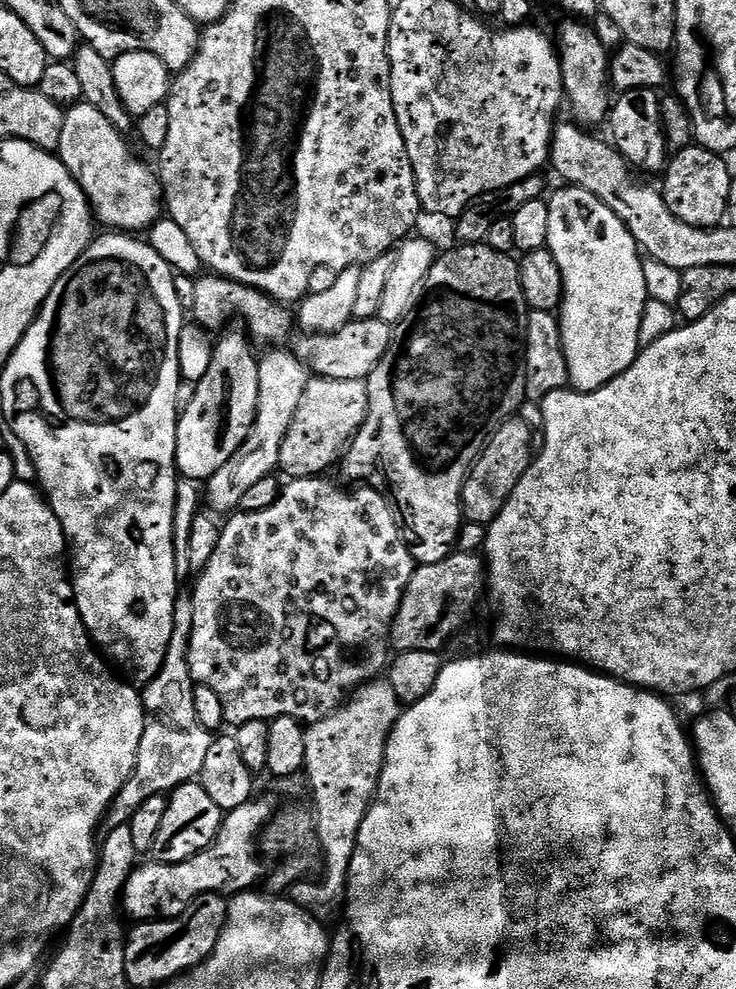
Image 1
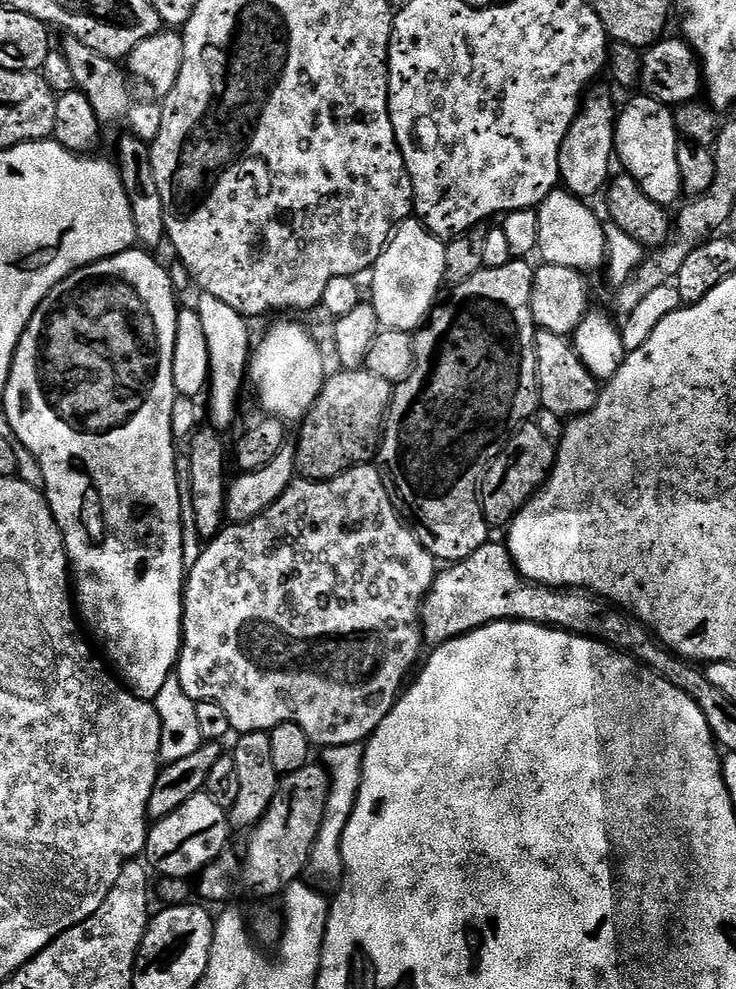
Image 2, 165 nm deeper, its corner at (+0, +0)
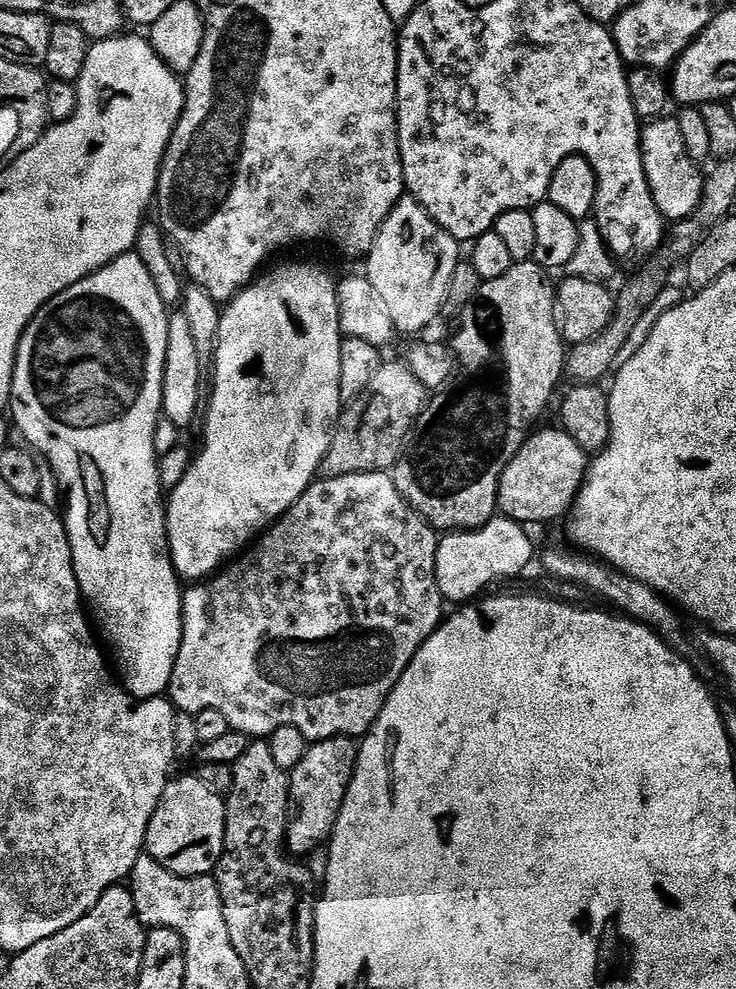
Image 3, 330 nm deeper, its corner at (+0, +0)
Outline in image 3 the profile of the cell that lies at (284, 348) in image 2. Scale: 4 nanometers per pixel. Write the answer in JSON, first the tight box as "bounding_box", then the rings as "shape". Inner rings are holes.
{"bounding_box":[166,264,342,582],"shape":[[[284,264],[281,268],[276,268],[273,272],[265,271],[263,275],[252,281],[248,287],[241,290],[238,295],[233,296],[231,300],[223,305],[220,313],[220,321],[218,322],[218,336],[216,338],[216,351],[213,352],[210,361],[212,367],[212,393],[207,393],[206,396],[206,411],[204,416],[204,445],[200,448],[200,453],[196,456],[196,461],[189,466],[184,472],[184,477],[177,482],[172,488],[172,497],[167,497],[166,511],[168,517],[166,518],[166,526],[168,527],[168,555],[172,558],[172,565],[176,571],[177,576],[184,582],[203,582],[213,574],[221,571],[235,557],[237,554],[243,553],[263,533],[265,530],[272,527],[281,516],[286,514],[286,510],[290,510],[290,506],[294,506],[294,502],[298,502],[298,498],[302,498],[302,494],[310,487],[317,479],[320,471],[320,463],[326,454],[326,450],[332,441],[332,430],[336,426],[336,421],[340,419],[342,411],[342,401],[340,398],[340,375],[342,374],[342,350],[340,349],[340,342],[342,333],[340,331],[340,323],[338,322],[338,298],[336,297],[336,285],[338,283],[337,277],[332,277],[326,269],[320,264]]]}

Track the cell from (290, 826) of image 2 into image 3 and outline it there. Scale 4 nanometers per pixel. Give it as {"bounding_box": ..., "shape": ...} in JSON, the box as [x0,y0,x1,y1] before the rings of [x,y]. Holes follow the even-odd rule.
{"bounding_box":[286,736,358,858],"shape":[[[335,736],[309,743],[302,762],[294,766],[288,778],[288,830],[286,848],[293,857],[304,858],[315,847],[323,845],[331,837],[342,802],[346,798],[348,784],[356,769],[358,744],[353,737]]]}

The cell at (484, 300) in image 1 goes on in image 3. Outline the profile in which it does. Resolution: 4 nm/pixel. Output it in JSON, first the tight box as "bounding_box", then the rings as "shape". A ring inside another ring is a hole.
{"bounding_box":[390,262,566,534],"shape":[[[516,262],[513,263],[510,270],[506,270],[506,274],[502,274],[502,278],[494,278],[493,280],[486,280],[481,283],[476,297],[472,299],[472,301],[468,303],[466,307],[464,307],[463,312],[460,313],[458,317],[458,323],[460,323],[460,325],[457,326],[456,333],[453,334],[452,340],[450,339],[452,355],[454,357],[455,363],[458,365],[459,371],[460,368],[462,371],[464,371],[464,381],[462,381],[461,384],[457,386],[457,388],[449,387],[447,390],[437,391],[435,395],[433,395],[431,399],[429,399],[428,403],[424,405],[424,408],[420,412],[420,416],[418,417],[418,419],[416,419],[416,426],[410,433],[410,439],[404,449],[404,452],[402,455],[400,455],[399,462],[397,462],[395,468],[391,469],[390,475],[392,481],[394,482],[394,486],[398,486],[398,494],[402,494],[402,498],[406,501],[406,503],[409,504],[412,509],[415,510],[416,513],[424,519],[426,523],[432,525],[433,528],[439,530],[441,533],[447,534],[453,532],[461,532],[465,534],[468,532],[473,532],[478,528],[486,526],[486,524],[497,515],[498,505],[496,502],[496,498],[498,496],[498,486],[500,485],[502,474],[506,470],[506,466],[508,465],[508,463],[510,463],[514,458],[514,454],[518,454],[518,450],[522,445],[524,445],[524,441],[527,439],[530,430],[530,427],[528,428],[528,424],[532,423],[538,416],[543,414],[544,407],[547,406],[548,402],[552,398],[552,395],[554,395],[556,392],[556,387],[558,387],[560,384],[560,376],[562,380],[562,377],[565,375],[566,345],[564,343],[564,339],[562,339],[562,337],[560,336],[560,331],[558,330],[558,326],[556,325],[556,289],[554,287],[553,281],[548,281],[548,276],[549,273],[535,262]]]}

